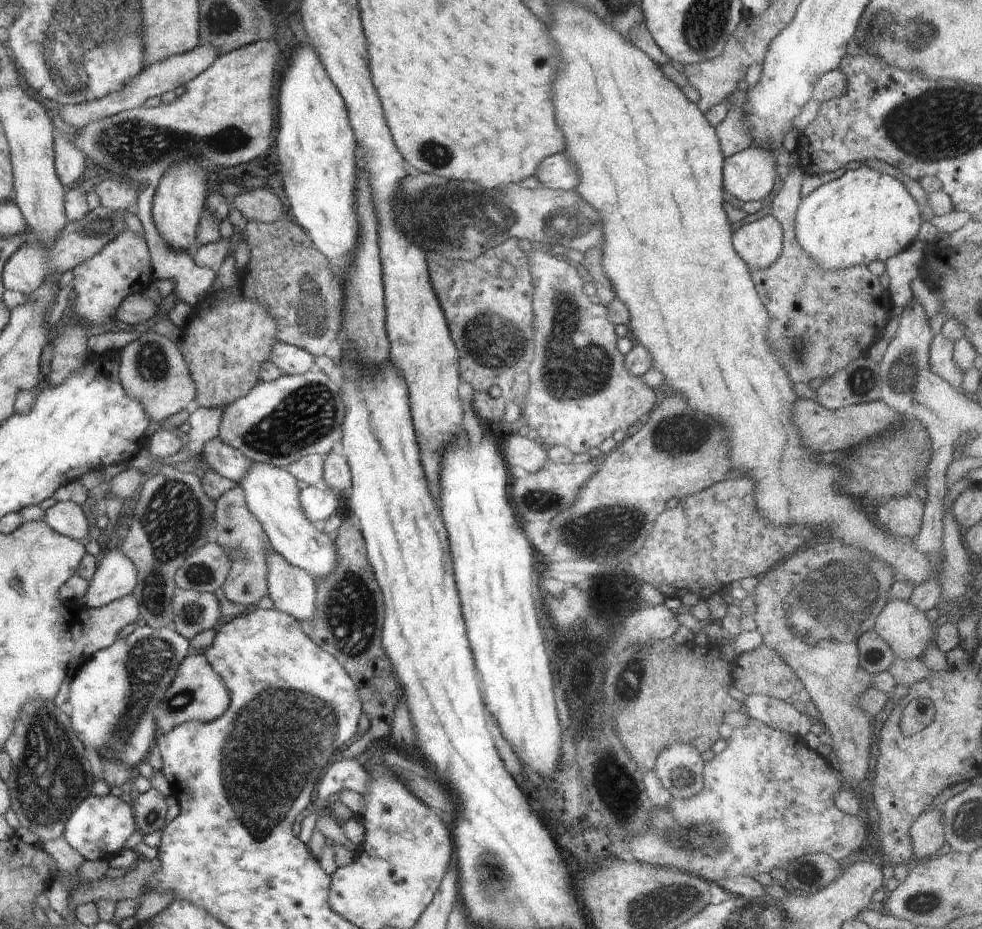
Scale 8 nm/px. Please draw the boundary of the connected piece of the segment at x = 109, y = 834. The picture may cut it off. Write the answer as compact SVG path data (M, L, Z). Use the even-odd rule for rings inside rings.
M110 794L103 797L89 795L69 816L62 835L83 860L104 860L112 854L120 854L120 850L124 848L124 842L130 838L130 834L136 828L134 817L135 814L132 814L130 806L124 804L120 797Z

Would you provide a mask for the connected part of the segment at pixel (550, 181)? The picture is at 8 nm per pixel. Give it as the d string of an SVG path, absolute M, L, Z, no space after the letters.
M564 154L547 156L536 167L534 176L542 186L549 189L574 189L578 182L578 174L574 174Z

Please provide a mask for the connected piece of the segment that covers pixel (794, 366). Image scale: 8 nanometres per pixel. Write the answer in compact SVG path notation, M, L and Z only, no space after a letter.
M795 155L789 165L792 165L792 169L786 174L782 187L772 198L769 210L770 215L778 220L783 230L781 255L770 268L749 273L756 292L769 314L767 341L771 349L777 359L783 362L793 383L809 383L814 378L828 378L843 369L850 361L867 354L876 336L881 338L885 333L883 329L889 319L891 302L886 287L868 270L868 267L856 265L843 271L831 271L816 263L800 246L795 235L794 217L796 209L800 206L800 187L804 182L804 173Z

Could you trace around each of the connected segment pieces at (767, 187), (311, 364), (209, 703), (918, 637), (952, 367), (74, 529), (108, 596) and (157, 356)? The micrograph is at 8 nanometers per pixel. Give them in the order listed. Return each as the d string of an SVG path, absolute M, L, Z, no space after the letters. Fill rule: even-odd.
M753 145L723 160L723 188L736 203L764 201L774 188L775 157Z
M281 343L273 344L270 361L282 375L301 375L315 368L315 356L303 348Z
M203 654L186 656L182 659L174 680L156 708L156 738L158 738L158 734L166 735L174 727L190 721L201 723L215 721L226 712L230 701L229 689L213 667L208 664L206 657Z
M888 601L879 612L873 630L893 650L896 658L911 661L921 658L936 637L940 622L930 623L925 613L908 601Z
M942 333L931 338L929 346L929 367L930 370L943 381L953 387L962 388L962 372L953 359L953 342L948 340Z
M56 501L45 510L43 520L56 532L75 541L88 540L88 522L80 505L70 501Z
M118 549L109 550L98 564L88 589L80 599L86 608L100 608L132 594L137 572L132 561Z
M146 332L124 347L120 352L119 372L123 388L141 402L151 424L184 410L195 399L195 382L178 344L156 332Z

